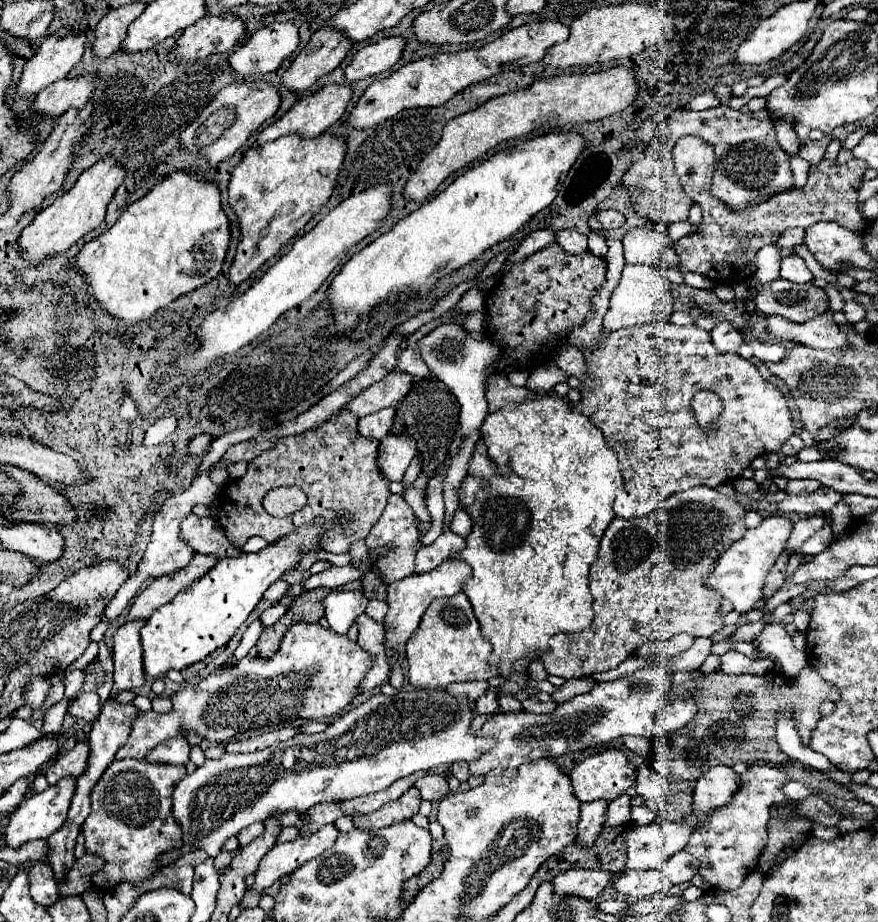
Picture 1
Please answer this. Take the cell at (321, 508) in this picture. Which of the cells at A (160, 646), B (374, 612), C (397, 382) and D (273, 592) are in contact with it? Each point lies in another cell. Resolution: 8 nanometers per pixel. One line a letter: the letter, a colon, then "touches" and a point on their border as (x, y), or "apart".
A: touches (300, 526)
B: apart
C: touches (352, 412)
D: apart

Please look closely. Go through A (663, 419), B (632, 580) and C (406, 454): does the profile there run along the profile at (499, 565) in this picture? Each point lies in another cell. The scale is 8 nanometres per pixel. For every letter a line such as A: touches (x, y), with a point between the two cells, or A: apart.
A: touches (607, 447)
B: touches (591, 595)
C: apart

